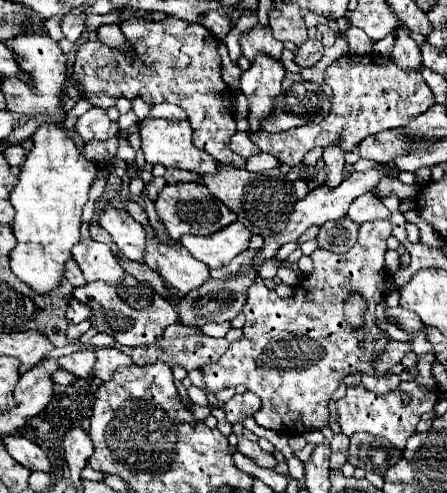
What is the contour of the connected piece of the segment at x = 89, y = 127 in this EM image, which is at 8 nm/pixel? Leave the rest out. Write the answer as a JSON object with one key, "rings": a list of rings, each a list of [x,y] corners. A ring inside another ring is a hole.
{"rings":[[[90,108],[84,116],[80,116],[80,118],[76,120],[74,130],[76,130],[78,136],[82,138],[82,142],[84,142],[82,150],[84,150],[86,144],[92,142],[92,140],[104,142],[104,140],[112,138],[112,134],[118,132],[118,124],[112,122],[112,120],[106,116],[106,110],[102,110],[102,108]]]}

